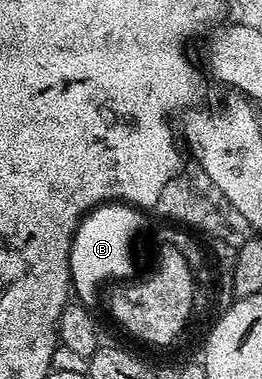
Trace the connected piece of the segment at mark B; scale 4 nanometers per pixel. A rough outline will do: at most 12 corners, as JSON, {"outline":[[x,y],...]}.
{"outline":[[105,203],[82,218],[70,283],[96,307],[105,280],[130,277],[140,209]]}

